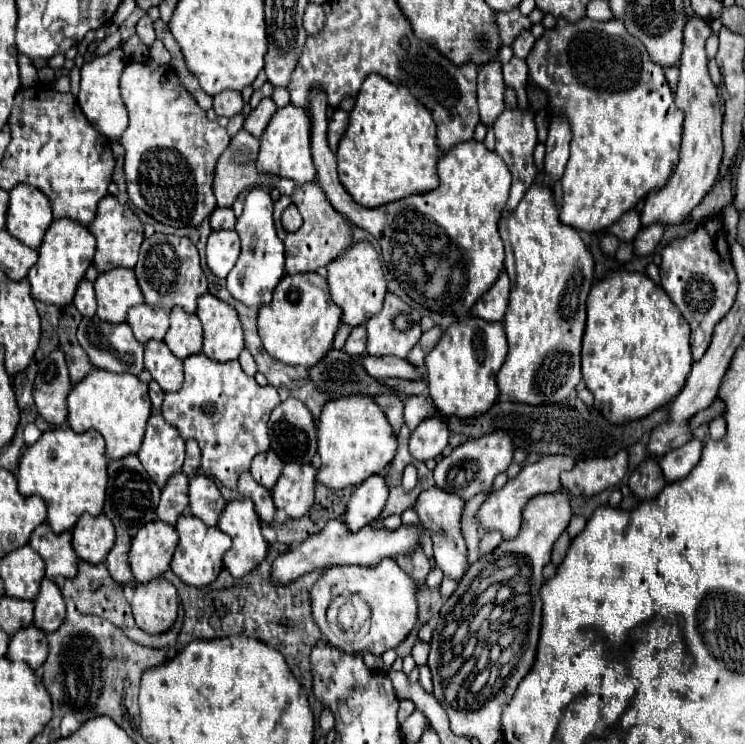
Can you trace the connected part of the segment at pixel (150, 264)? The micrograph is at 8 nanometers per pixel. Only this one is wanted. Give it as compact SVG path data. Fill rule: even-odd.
M154 233L152 237L144 239L134 271L144 293L144 301L148 305L160 305L162 309L172 309L174 305L178 305L186 313L194 313L196 299L208 291L208 281L200 267L198 249L188 237Z

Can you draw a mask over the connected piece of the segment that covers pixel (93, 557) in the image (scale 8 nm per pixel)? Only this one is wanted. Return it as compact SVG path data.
M104 513L98 517L82 515L72 535L72 547L76 555L90 563L106 561L106 555L114 545L114 525Z

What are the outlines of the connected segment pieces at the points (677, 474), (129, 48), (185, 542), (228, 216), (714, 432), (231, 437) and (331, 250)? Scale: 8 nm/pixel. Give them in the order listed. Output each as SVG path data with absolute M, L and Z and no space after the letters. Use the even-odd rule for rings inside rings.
M690 439L686 445L666 453L666 457L660 459L660 467L666 481L676 481L686 477L700 461L702 449L704 449L704 443L700 439Z
M135 34L122 45L124 55L127 59L141 61L149 59L149 48L147 48Z
M182 515L178 521L176 521L176 531L178 531L178 547L174 551L174 557L170 561L170 567L172 571L188 585L192 587L204 587L204 585L210 585L220 569L222 569L222 555L230 549L232 541L226 533L222 533L218 527L208 527L208 525L202 525L202 521L198 521L196 517L192 515Z
M218 207L210 217L210 225L212 225L212 229L234 229L236 215L230 207L224 207L224 209Z
M718 417L714 423L710 423L710 437L714 441L720 441L726 435L726 421L722 417Z
M194 353L184 359L184 385L176 393L166 393L164 395L164 405L162 405L162 417L172 423L182 439L196 439L202 451L202 469L206 475L218 479L224 487L236 489L236 481L240 473L250 469L250 463L254 455L268 451L270 439L268 439L268 417L272 409L280 403L278 391L272 385L258 385L252 377L244 375L240 369L238 361L228 361L228 363L218 363L210 361L204 353Z
M306 183L296 187L292 197L280 197L274 203L274 223L278 229L278 237L284 241L286 247L286 273L294 275L294 273L306 273L306 271L316 271L318 267L326 267L342 249L352 245L352 235L350 235L350 225L348 221L332 209L332 205L326 201L326 195L322 193L322 189L318 187L318 183ZM292 203L296 203L304 223L298 231L290 233L282 227L282 213L284 209Z

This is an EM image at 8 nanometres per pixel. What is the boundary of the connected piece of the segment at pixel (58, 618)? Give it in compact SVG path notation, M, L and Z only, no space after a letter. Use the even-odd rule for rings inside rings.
M44 577L38 599L34 599L34 625L42 631L56 631L64 621L64 613L66 607L58 585Z

